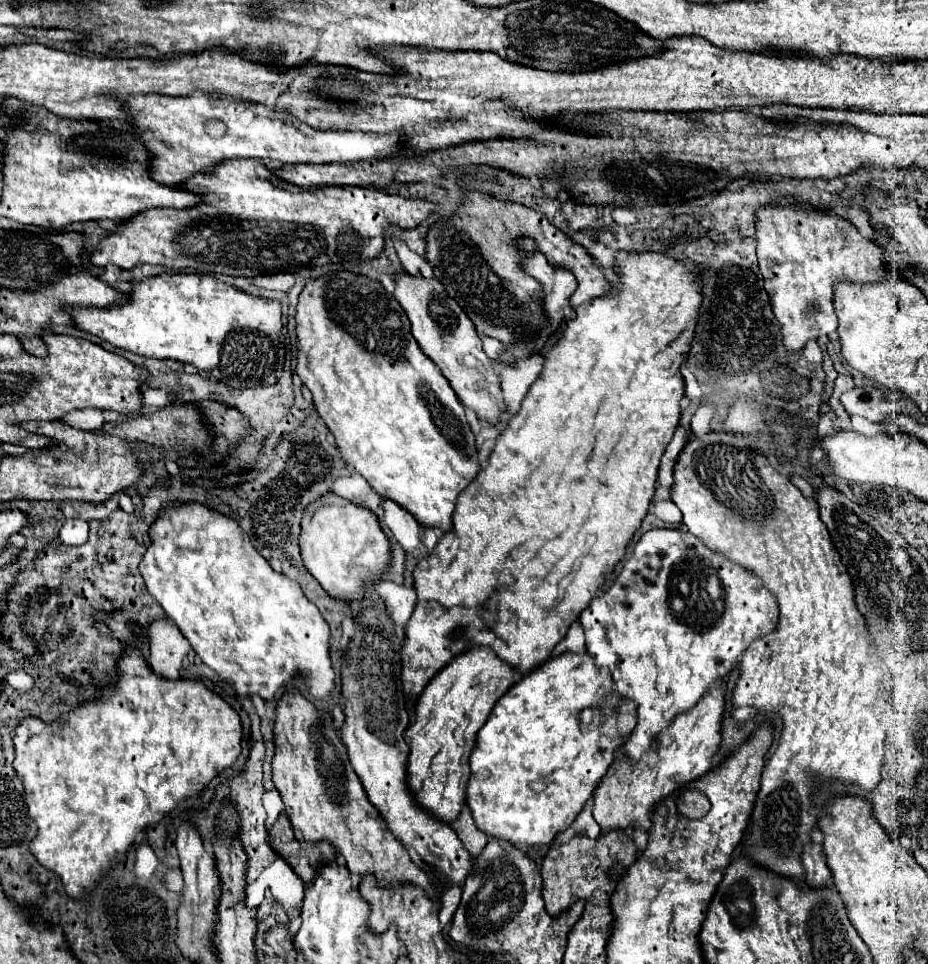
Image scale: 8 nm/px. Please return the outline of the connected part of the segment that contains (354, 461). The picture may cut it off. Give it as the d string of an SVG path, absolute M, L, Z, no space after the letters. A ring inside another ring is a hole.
M330 272L310 280L296 308L298 364L302 384L312 392L320 418L334 434L342 458L380 494L404 506L422 526L452 530L456 498L480 470L474 434L456 392L410 334L410 320L378 280L354 272Z

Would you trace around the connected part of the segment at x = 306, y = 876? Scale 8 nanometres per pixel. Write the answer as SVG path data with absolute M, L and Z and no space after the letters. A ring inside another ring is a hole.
M280 812L276 822L268 828L268 840L272 850L276 850L276 854L282 856L306 884L314 880L318 868L324 862L330 862L336 858L336 850L328 840L324 842L296 840L290 820L284 812Z

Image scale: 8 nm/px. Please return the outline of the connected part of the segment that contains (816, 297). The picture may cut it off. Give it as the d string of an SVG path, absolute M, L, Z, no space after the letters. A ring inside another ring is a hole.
M792 204L758 206L756 254L774 316L782 326L784 346L794 352L800 352L812 338L816 340L836 332L834 282L840 278L852 282L878 282L890 274L884 252L872 240L864 238L848 220L820 208Z

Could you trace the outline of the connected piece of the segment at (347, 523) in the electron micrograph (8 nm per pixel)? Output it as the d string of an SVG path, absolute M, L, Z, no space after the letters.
M334 492L320 498L320 502L312 502L308 512L312 518L310 524L302 524L300 552L304 566L320 582L320 586L332 598L356 600L356 596L360 596L360 586L364 586L368 578L380 584L382 572L390 562L390 544L376 514L366 506L358 506L336 496Z

